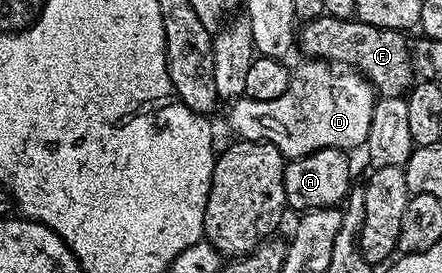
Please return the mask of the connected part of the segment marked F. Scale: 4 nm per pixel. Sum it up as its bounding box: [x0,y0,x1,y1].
[300,18,416,98]

